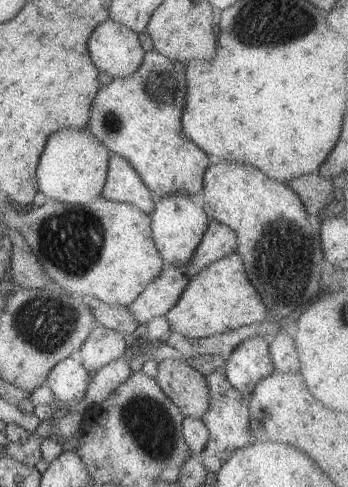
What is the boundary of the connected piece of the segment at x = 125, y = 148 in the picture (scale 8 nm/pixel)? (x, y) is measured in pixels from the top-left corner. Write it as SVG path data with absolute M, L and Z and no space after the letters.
M145 51L141 65L131 76L126 78L112 77L111 82L100 86L93 98L89 110L87 130L93 138L97 138L109 154L125 158L131 168L137 172L141 181L155 198L167 194L187 194L193 204L203 205L202 176L208 162L205 152L197 148L181 130L181 114L185 105L185 69L179 62L171 62L155 51Z

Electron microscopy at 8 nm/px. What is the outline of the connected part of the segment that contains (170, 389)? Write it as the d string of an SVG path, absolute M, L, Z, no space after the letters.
M185 360L160 361L154 380L184 418L201 419L207 412L209 390L205 377L186 364Z

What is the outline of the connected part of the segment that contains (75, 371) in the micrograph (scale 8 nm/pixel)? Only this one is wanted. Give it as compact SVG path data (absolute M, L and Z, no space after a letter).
M68 357L57 362L49 370L45 385L57 400L65 402L69 407L77 404L85 396L89 382L89 374L80 362Z

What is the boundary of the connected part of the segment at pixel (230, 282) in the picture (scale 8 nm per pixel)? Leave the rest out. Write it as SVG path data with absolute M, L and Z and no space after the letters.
M233 252L201 268L191 278L177 303L164 316L169 322L170 331L195 340L266 321L267 308L247 280L241 258Z

